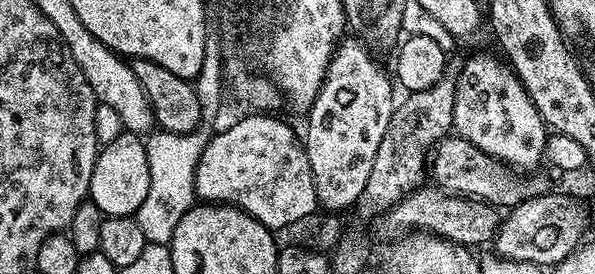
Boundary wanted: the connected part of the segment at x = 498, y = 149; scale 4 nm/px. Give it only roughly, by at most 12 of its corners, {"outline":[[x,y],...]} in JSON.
{"outline":[[484,53],[456,80],[452,128],[516,171],[550,130],[520,80]]}

